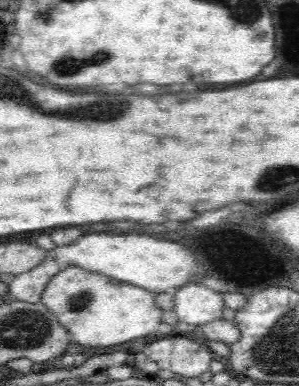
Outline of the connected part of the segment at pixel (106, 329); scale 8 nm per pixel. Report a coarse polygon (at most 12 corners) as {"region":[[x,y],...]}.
{"region":[[69,266],[42,303],[81,347],[158,332],[136,285]]}

